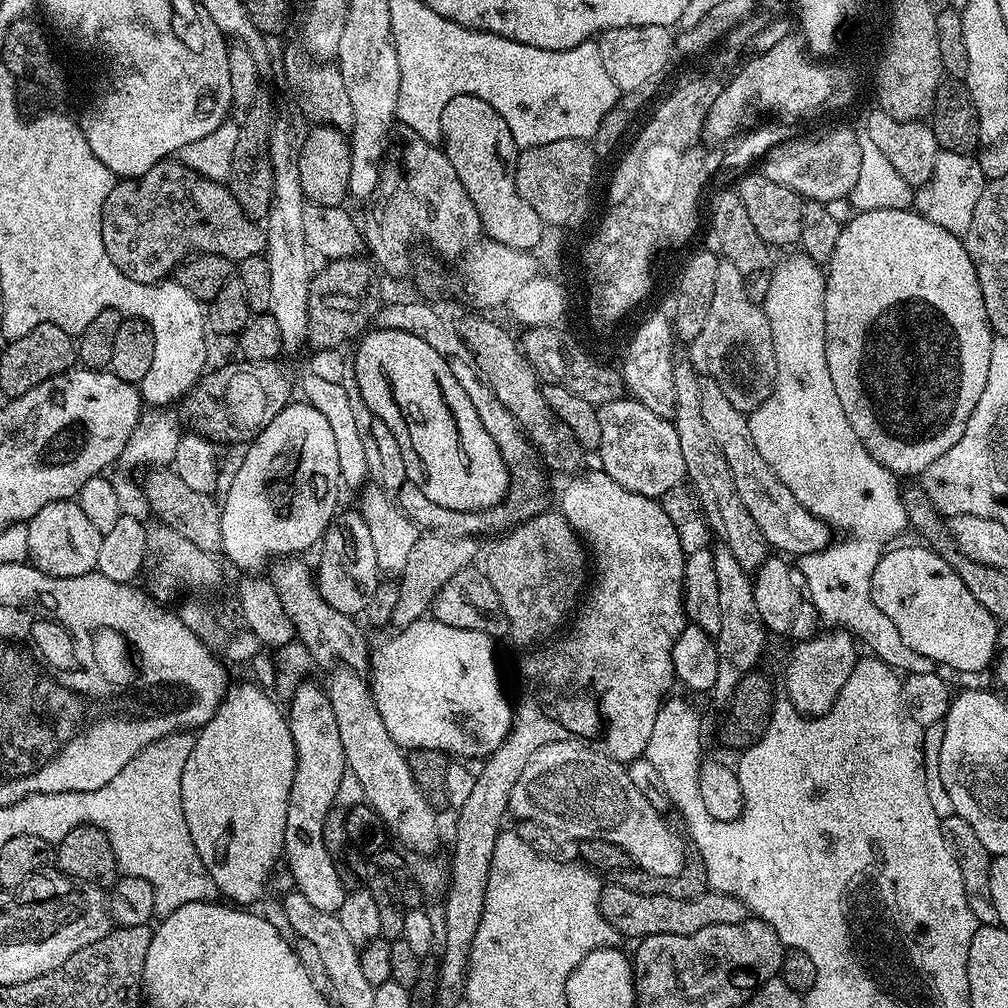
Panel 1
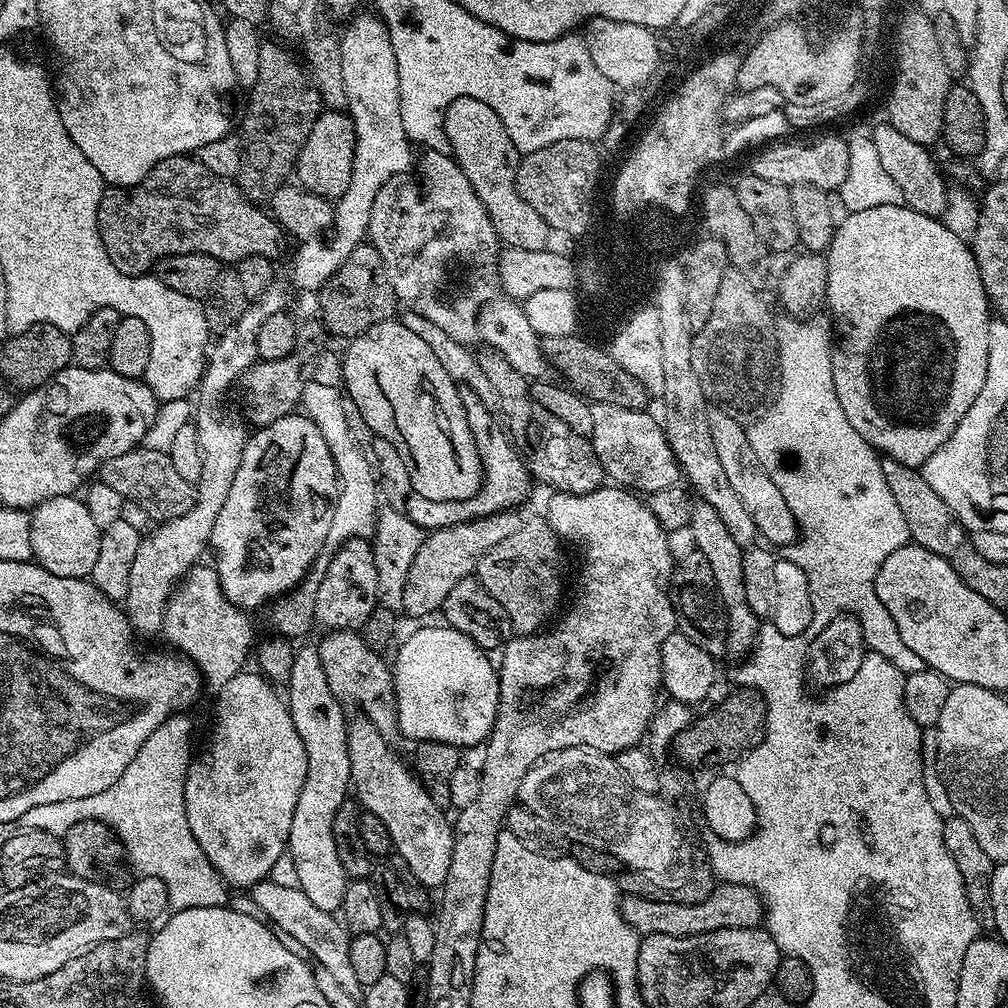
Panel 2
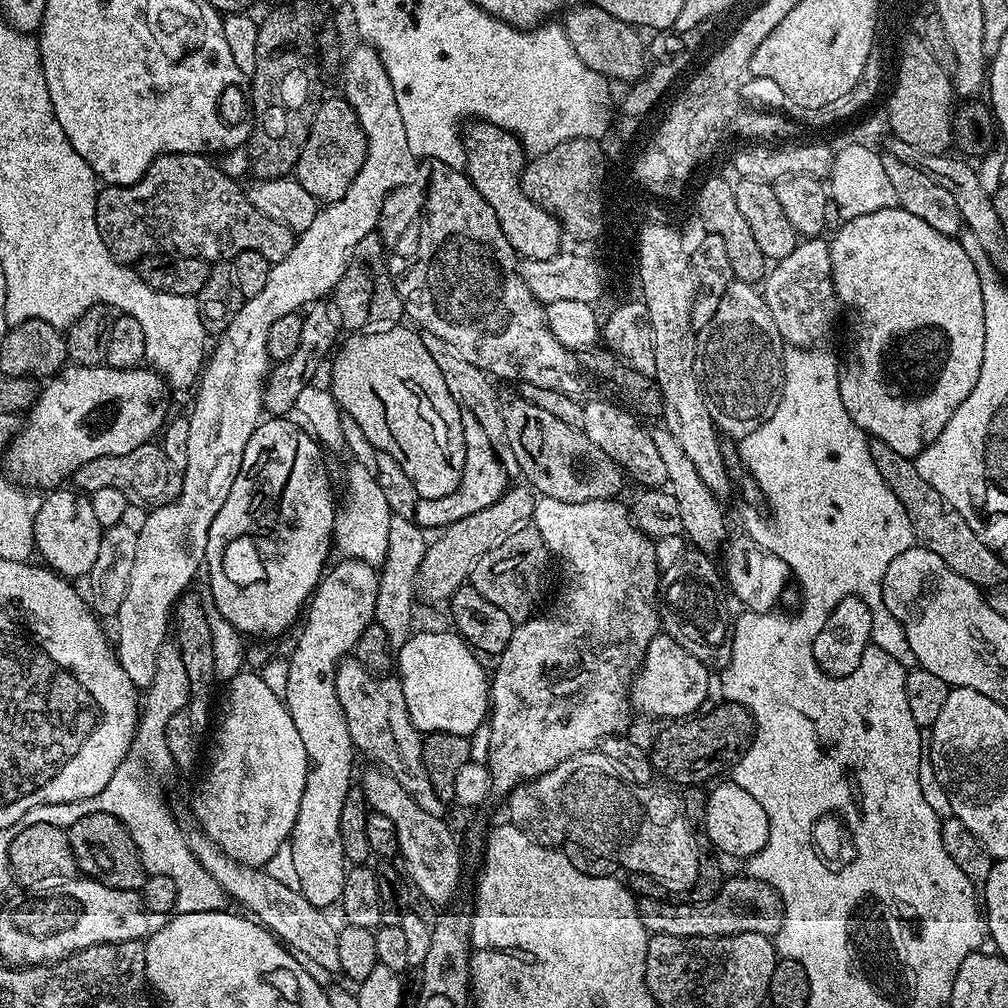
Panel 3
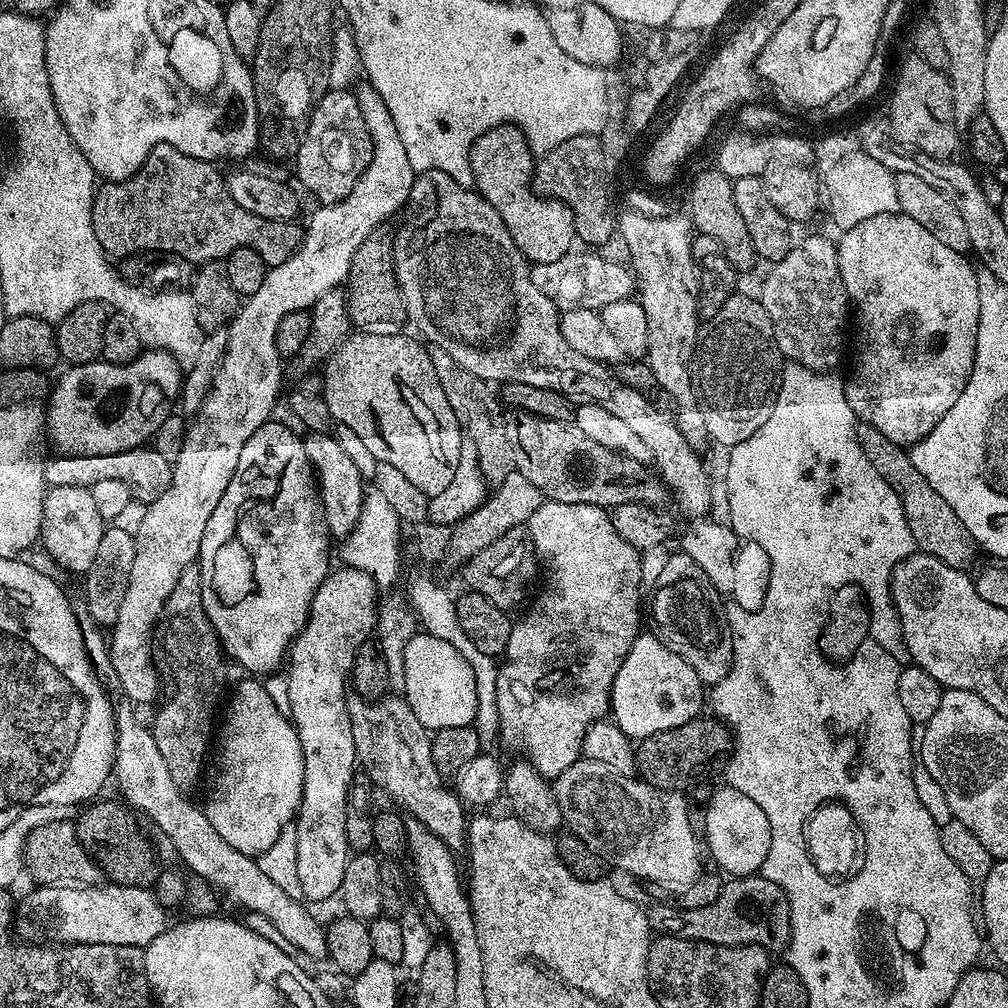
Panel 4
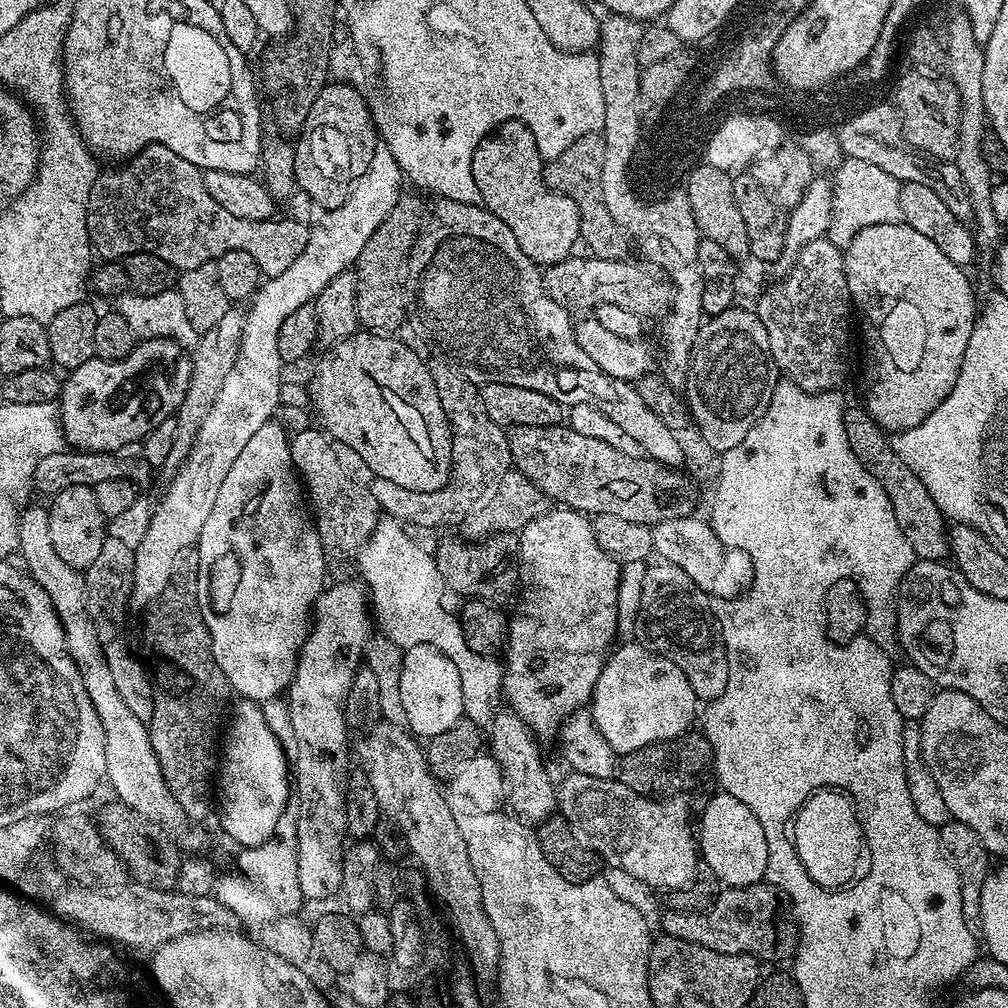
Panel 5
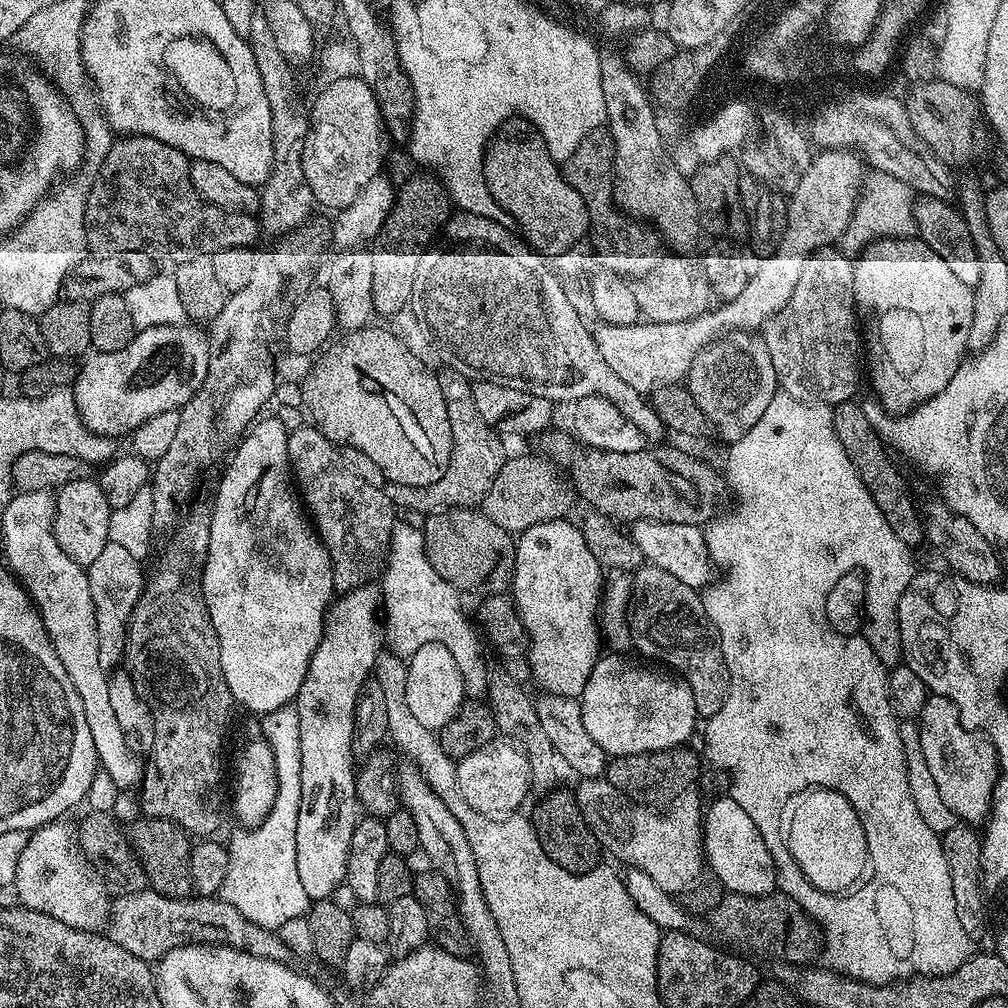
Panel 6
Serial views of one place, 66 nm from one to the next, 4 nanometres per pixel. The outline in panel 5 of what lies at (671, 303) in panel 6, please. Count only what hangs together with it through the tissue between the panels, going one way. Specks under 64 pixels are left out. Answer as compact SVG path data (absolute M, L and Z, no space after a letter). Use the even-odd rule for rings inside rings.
M573 254L569 256L568 259L558 262L557 264L547 265L547 267L543 269L544 288L557 302L572 310L575 310L575 308L595 310L600 304L617 304L626 310L630 310L634 314L638 314L642 318L648 318L648 316L656 316L655 318L663 317L666 309L672 303L672 293L674 289L667 274L665 274L658 265L649 264L647 262L635 264L632 258L603 260L591 254L583 255L584 256Z

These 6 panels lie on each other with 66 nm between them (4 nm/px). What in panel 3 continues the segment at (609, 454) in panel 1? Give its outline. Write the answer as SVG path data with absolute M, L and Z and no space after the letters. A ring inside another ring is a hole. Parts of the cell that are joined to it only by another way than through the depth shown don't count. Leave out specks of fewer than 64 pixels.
M608 400L587 401L584 404L583 432L590 442L594 442L594 446L598 446L598 450L610 454L618 467L624 469L631 479L633 476L640 486L663 485L666 481L666 465L662 462L662 454L658 454L658 446L654 446L651 431L647 427L644 429L627 407L616 404Z

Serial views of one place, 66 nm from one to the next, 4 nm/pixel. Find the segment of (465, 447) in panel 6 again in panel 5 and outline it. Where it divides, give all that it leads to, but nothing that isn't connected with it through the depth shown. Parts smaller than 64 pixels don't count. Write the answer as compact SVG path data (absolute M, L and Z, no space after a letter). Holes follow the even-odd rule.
M474 460L458 462L458 466L452 466L447 486L440 487L438 491L411 490L382 478L373 481L372 489L385 515L390 515L401 523L422 528L434 528L440 524L461 525L467 515L471 515L475 507L483 503L486 496L480 482L480 470Z

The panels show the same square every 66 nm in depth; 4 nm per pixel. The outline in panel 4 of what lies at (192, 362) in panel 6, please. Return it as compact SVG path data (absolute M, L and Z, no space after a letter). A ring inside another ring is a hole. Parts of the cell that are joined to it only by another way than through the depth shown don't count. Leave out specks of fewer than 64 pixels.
M144 350L129 364L109 364L101 358L88 364L65 367L60 381L51 385L50 403L46 408L46 436L57 453L68 455L118 454L145 447L156 432L173 415L180 398L182 369L169 352Z

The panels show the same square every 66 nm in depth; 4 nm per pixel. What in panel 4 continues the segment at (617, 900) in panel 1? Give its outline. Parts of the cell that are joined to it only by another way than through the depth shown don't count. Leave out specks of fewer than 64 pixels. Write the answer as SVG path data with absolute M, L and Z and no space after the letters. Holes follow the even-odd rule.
M762 874L755 876L738 876L728 878L721 883L718 898L712 904L689 908L675 908L672 904L656 904L647 909L648 923L653 933L674 938L686 938L698 942L710 942L722 946L738 946L739 944L758 944L768 949L769 953L783 953L792 937L792 911L788 896L774 882L770 882Z

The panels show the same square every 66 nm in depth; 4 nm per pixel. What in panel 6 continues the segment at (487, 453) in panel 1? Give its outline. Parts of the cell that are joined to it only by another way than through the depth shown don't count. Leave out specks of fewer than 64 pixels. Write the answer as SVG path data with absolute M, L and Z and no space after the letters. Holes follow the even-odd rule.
M367 326L356 331L349 331L344 337L337 339L330 346L328 355L312 372L311 379L308 380L308 394L304 397L303 407L312 415L311 423L320 429L320 433L336 444L349 444L352 448L357 448L382 475L384 480L393 484L401 484L402 486L428 487L431 483L438 482L440 478L447 472L447 462L450 461L451 452L451 432L450 421L447 418L446 405L442 398L441 387L438 386L438 376L435 371L428 369L398 337L392 332L387 332L384 328L373 328Z

